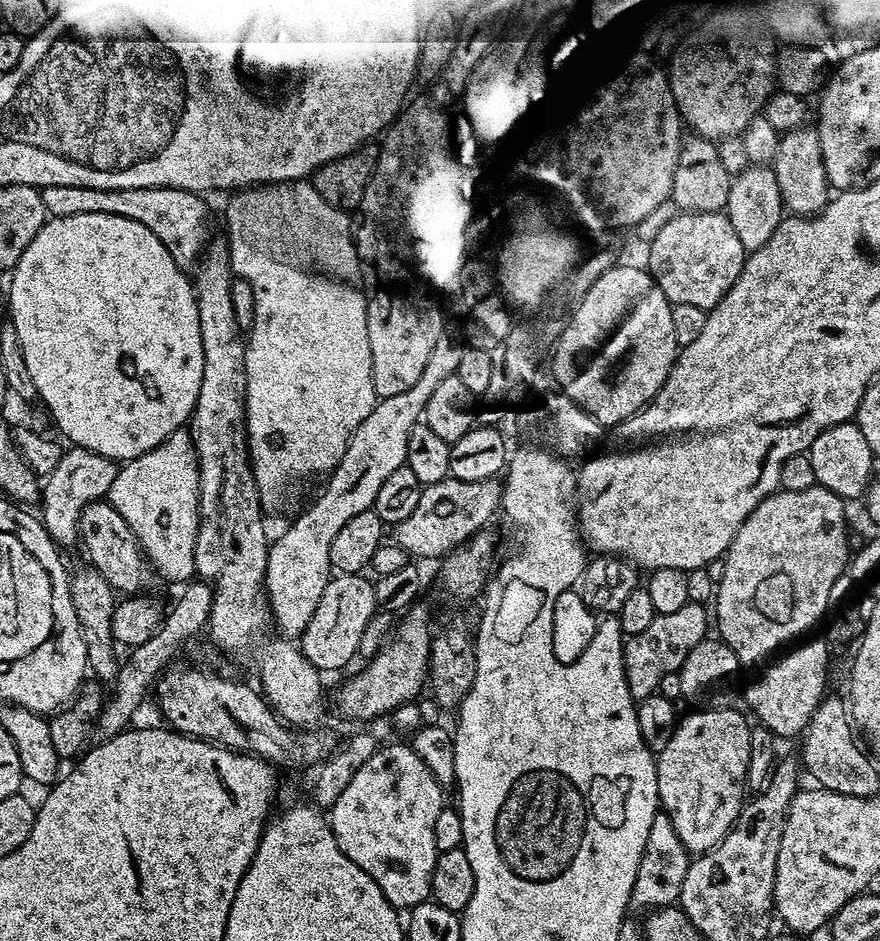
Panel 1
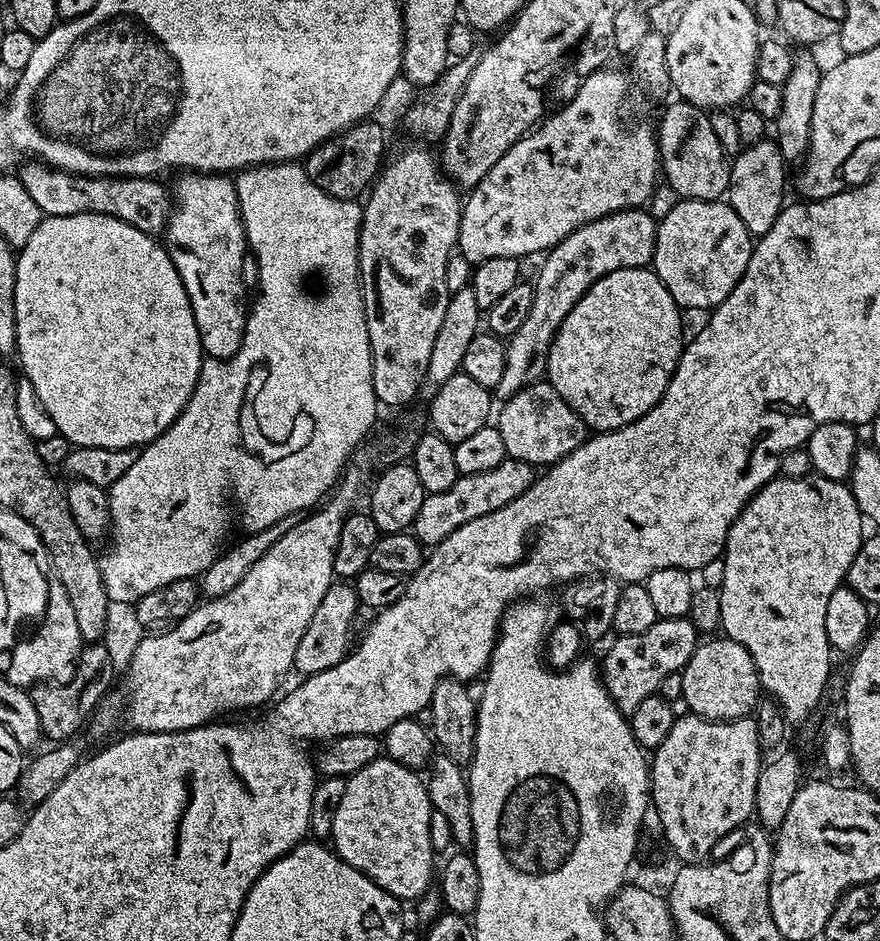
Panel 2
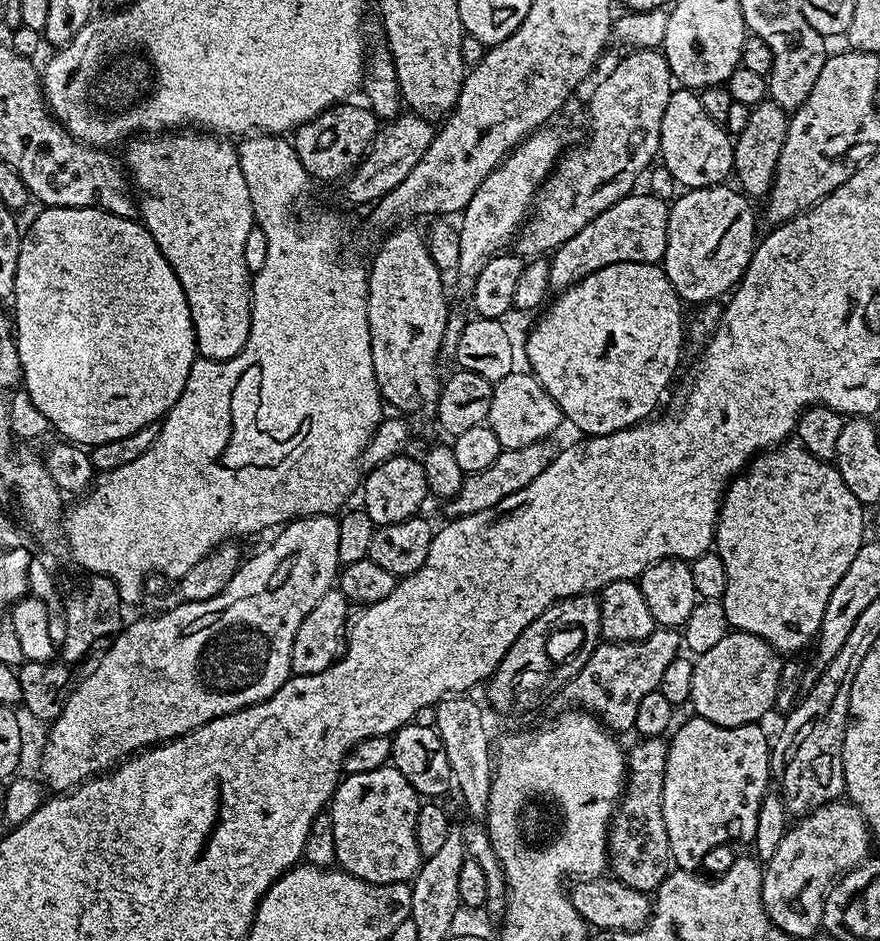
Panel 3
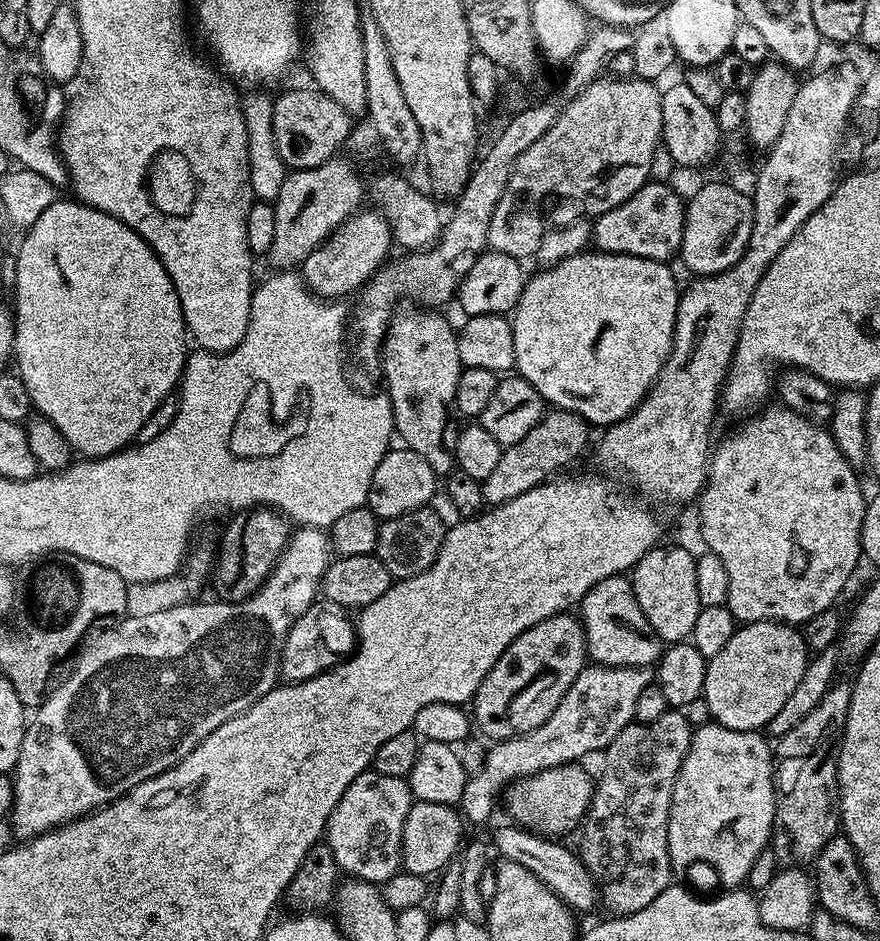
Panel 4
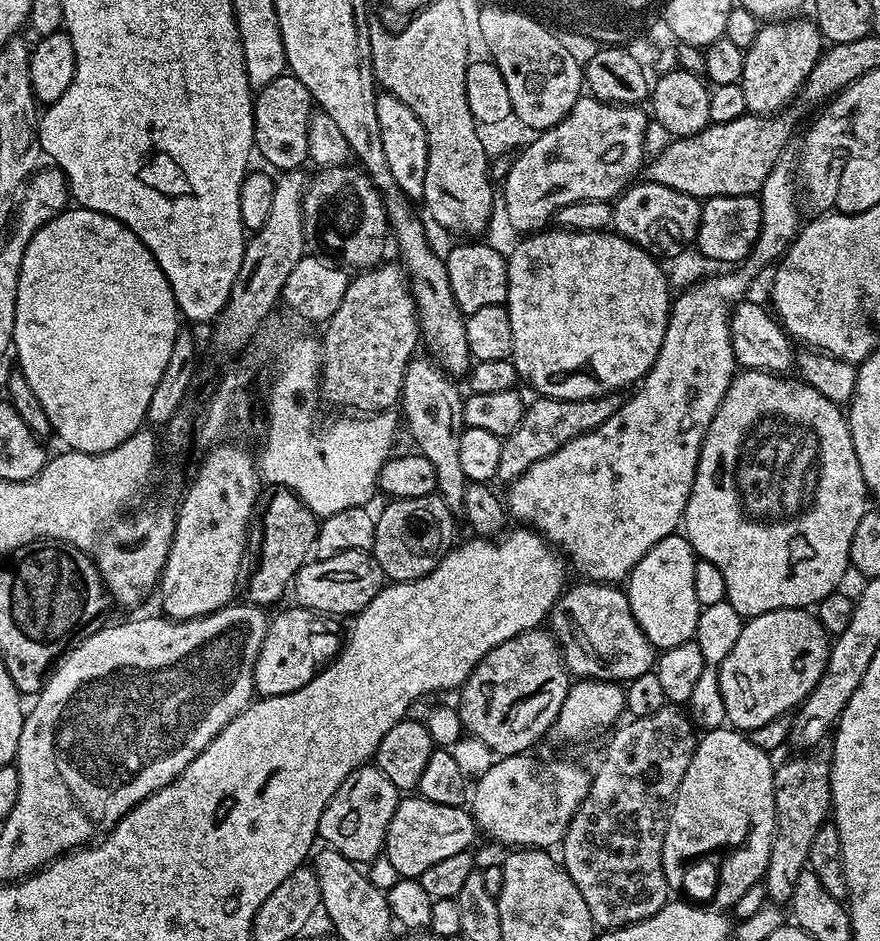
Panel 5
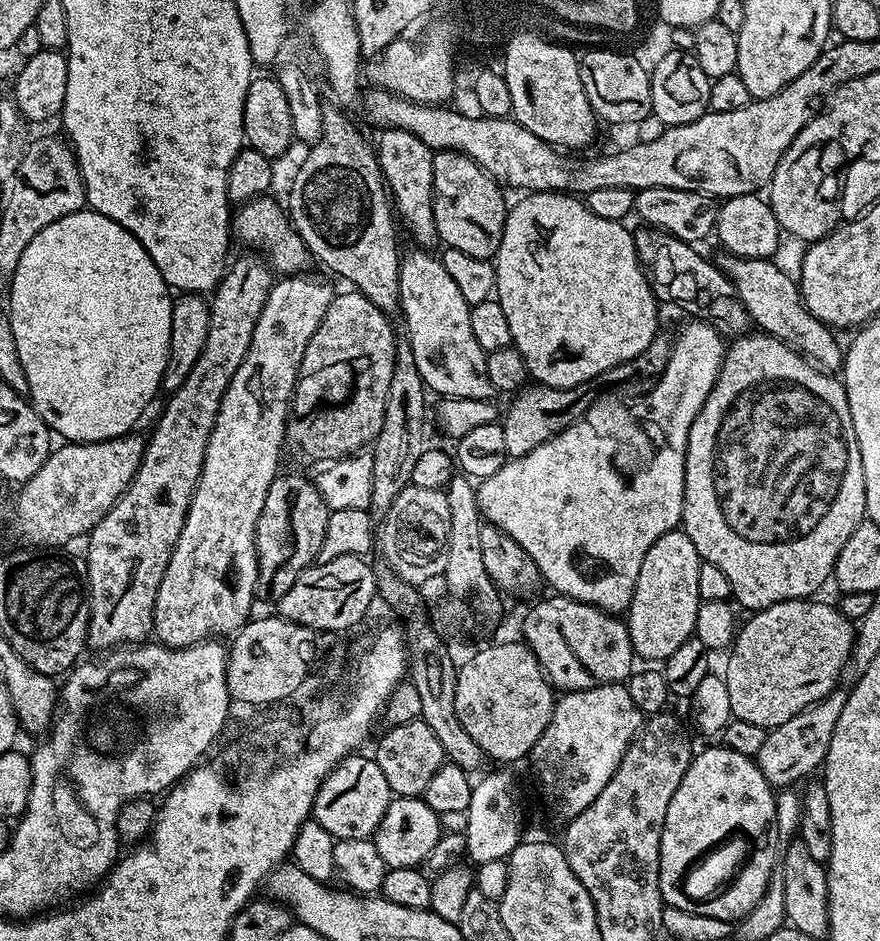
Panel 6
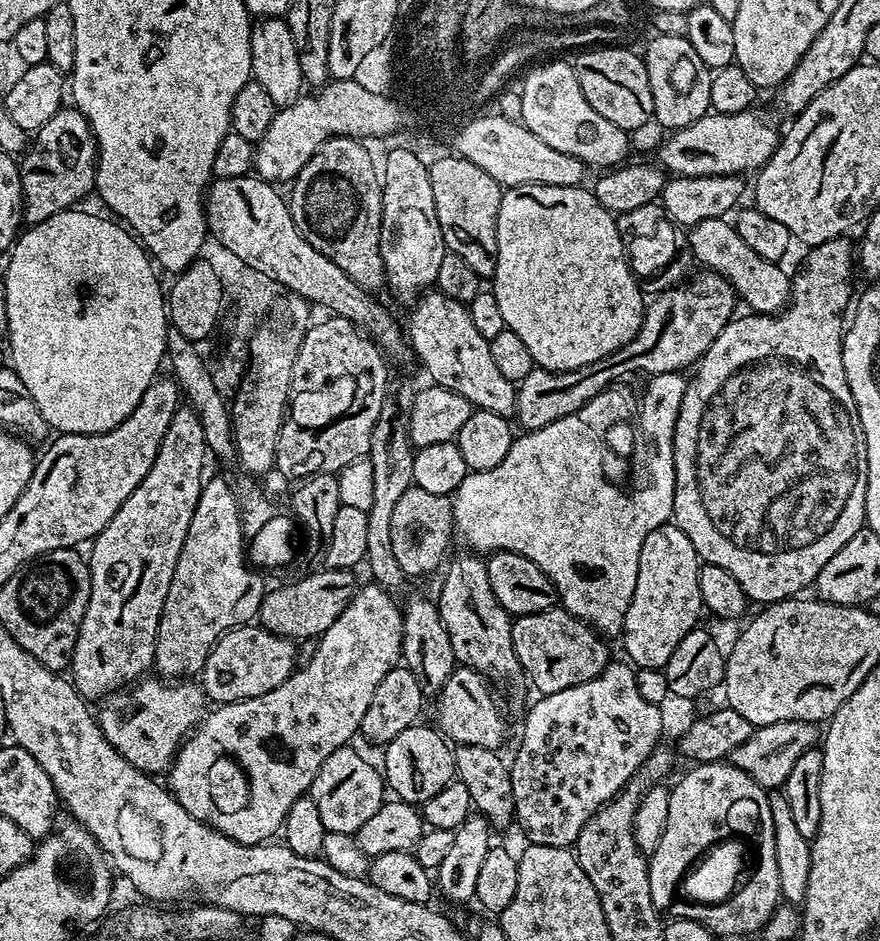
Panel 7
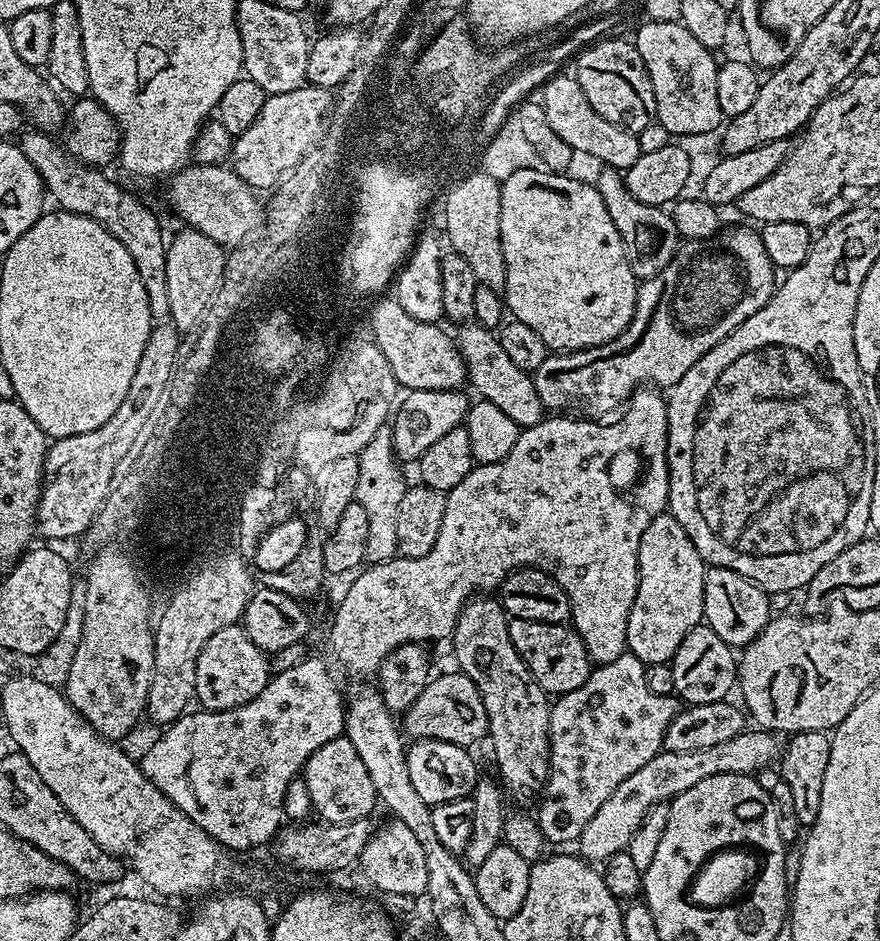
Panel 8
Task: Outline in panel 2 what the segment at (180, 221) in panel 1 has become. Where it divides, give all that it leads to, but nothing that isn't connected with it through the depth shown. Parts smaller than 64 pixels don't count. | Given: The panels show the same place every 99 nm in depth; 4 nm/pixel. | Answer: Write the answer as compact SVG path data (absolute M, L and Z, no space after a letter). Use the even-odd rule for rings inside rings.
M31 162L18 169L22 186L26 186L30 198L38 205L44 216L73 216L74 214L106 214L142 230L148 236L159 237L167 229L168 213L172 211L172 198L167 187L163 188L156 178L147 176L73 176L71 172L63 172L61 168L51 167L43 162Z

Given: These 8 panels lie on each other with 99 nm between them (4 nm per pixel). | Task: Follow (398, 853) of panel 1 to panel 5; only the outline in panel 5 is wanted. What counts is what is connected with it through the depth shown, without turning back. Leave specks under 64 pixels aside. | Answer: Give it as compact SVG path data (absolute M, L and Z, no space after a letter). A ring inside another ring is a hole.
M375 766L355 768L354 771L338 786L334 798L322 810L319 839L329 849L340 852L346 859L359 866L372 864L376 857L384 851L384 839L390 826L390 818L394 818L394 810L402 799L401 793Z

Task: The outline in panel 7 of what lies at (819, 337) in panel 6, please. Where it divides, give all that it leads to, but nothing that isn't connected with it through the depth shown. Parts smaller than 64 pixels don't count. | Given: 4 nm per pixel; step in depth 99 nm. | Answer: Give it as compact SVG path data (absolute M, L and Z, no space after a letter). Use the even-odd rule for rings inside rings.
M706 218L706 222L698 222L693 228L687 229L686 235L695 263L729 280L737 297L743 303L745 300L753 313L779 312L788 303L792 295L790 276L780 269L781 265L777 261L754 254L754 250L742 242L742 234L738 234L735 223L724 218Z

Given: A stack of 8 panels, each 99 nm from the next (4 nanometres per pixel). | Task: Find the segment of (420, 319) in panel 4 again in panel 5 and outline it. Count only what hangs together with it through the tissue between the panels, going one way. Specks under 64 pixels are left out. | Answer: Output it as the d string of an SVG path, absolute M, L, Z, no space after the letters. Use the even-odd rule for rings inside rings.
M413 358L404 371L404 385L400 391L399 407L404 407L402 420L408 423L408 432L416 443L415 451L430 462L436 471L436 492L453 510L459 509L464 502L464 495L469 481L462 474L462 465L458 459L458 442L464 433L464 401L456 389L457 381L445 372L435 359L419 360Z

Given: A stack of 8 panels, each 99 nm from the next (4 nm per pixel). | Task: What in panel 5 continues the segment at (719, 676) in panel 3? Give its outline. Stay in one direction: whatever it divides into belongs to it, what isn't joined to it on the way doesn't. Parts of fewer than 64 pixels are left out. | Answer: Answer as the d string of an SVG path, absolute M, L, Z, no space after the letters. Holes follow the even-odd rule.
M807 608L770 610L766 614L751 617L743 625L738 642L734 643L730 654L718 665L727 723L737 730L751 730L799 709L822 678L829 647L829 634Z

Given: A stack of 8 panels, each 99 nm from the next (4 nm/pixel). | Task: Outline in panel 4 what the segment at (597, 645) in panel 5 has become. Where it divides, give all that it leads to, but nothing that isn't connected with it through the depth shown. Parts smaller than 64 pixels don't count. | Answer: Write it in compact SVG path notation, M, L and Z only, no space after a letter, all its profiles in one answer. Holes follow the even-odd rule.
M627 575L611 576L586 593L578 605L578 616L584 625L584 641L588 647L588 660L593 665L622 668L651 669L659 661L662 653L662 641L658 634L646 622L646 614L642 614L642 606L638 606L638 598L634 598L634 586Z

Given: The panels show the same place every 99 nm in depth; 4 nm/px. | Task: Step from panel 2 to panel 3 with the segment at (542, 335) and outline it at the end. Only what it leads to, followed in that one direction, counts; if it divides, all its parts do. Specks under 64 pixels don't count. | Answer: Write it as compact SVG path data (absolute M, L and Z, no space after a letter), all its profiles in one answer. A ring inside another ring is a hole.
M647 191L623 197L603 210L582 230L551 253L548 260L550 289L559 294L571 284L602 270L602 266L614 266L618 262L638 262L639 264L660 264L666 254L668 238L669 205Z

